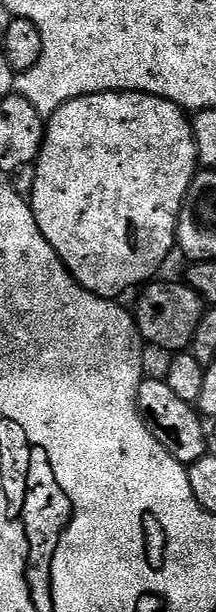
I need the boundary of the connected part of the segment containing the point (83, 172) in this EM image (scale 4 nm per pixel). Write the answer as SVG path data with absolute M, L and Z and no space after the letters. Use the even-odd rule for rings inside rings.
M90 93L65 103L46 118L43 146L39 149L39 160L33 166L35 178L31 181L29 204L37 219L37 227L41 227L41 235L45 235L49 247L57 251L57 255L63 260L63 266L74 275L75 280L99 297L115 299L120 296L118 293L123 293L134 285L142 286L150 282L158 274L155 272L166 263L171 249L173 253L183 200L187 197L191 180L195 178L199 168L199 148L195 142L195 132L191 130L188 114L178 105L148 93Z

